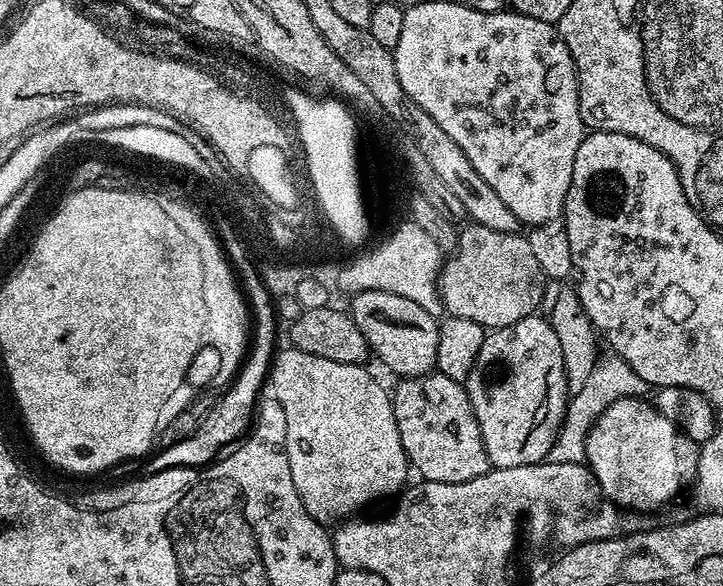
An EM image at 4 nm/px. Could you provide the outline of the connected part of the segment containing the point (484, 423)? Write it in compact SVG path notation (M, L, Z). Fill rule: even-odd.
M533 314L510 326L491 329L485 335L478 356L474 358L470 374L462 383L468 391L470 406L474 410L474 418L478 420L478 430L482 432L482 442L491 467L538 464L547 457L559 434L570 395L563 370L561 343L543 315Z

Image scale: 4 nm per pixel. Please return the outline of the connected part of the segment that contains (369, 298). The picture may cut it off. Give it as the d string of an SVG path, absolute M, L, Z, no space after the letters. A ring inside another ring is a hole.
M362 290L351 293L352 300L346 305L352 321L362 330L369 349L390 371L393 377L425 376L436 367L438 334L437 317L418 302L402 298L402 294L390 294L388 290Z

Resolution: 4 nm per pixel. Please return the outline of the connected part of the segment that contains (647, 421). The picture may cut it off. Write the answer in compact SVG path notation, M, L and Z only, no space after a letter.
M639 396L620 397L610 402L598 414L585 440L586 467L600 483L604 495L621 508L641 514L652 514L655 508L670 503L684 487L685 491L695 481L699 457L700 449L694 441L685 432L681 432L678 426L674 426L666 414L659 412L655 403Z

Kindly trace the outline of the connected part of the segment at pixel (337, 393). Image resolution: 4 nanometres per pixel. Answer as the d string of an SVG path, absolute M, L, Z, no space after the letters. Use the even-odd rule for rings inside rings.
M291 346L281 347L272 357L267 383L270 394L278 398L278 406L286 413L290 478L294 478L294 490L302 498L302 506L325 526L331 525L331 520L343 522L363 513L363 508L383 496L395 497L409 483L410 465L398 434L398 422L394 422L389 389L384 389L366 369L364 364L330 362L330 358L318 358L318 354L306 354L306 350Z

